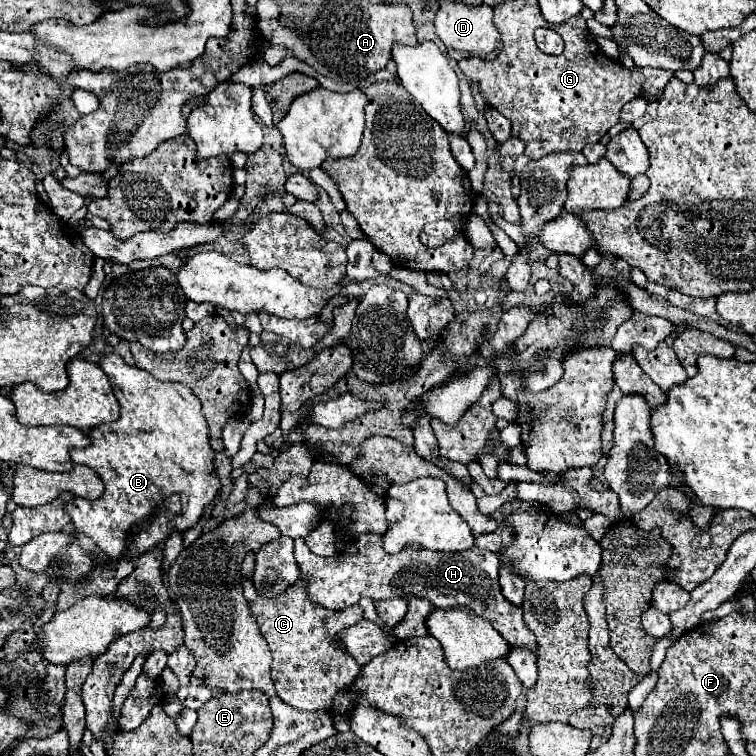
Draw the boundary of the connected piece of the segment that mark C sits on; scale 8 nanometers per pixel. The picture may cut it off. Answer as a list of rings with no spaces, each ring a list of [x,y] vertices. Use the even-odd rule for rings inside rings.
[[[305,579],[297,581],[281,597],[273,601],[257,597],[249,603],[249,607],[273,655],[271,679],[275,683],[277,697],[281,697],[283,703],[297,707],[299,711],[331,711],[335,693],[351,685],[359,675],[359,665],[337,643],[337,633],[349,625],[359,623],[363,619],[363,609],[357,605],[343,611],[331,611],[309,603],[309,599],[305,599]]]

